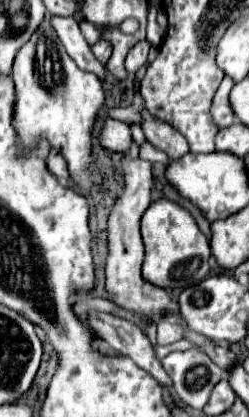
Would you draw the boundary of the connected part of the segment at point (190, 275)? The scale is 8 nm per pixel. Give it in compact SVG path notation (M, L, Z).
M170 199L154 201L142 215L140 231L146 249L142 277L152 285L158 285L162 289L186 289L208 275L208 261L212 255L208 237L198 229L196 219L178 203Z

